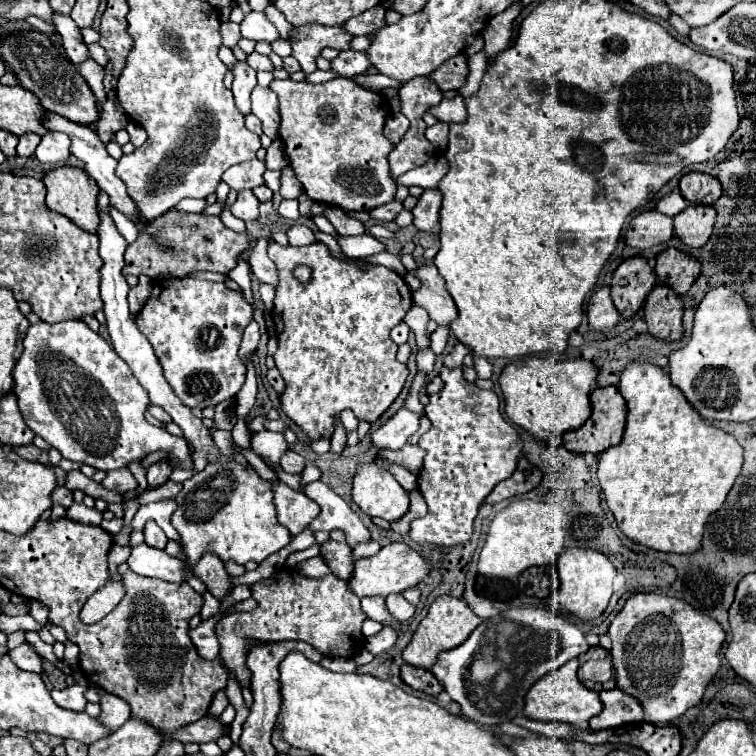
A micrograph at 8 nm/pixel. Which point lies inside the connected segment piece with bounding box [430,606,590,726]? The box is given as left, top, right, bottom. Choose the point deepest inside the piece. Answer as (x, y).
(489, 674)

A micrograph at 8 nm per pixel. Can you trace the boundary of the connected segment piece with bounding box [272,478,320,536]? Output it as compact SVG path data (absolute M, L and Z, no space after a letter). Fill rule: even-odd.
M280 478L272 482L272 492L274 492L276 510L278 510L278 522L292 536L300 534L320 514L320 506L314 500L310 500L304 492L292 490Z

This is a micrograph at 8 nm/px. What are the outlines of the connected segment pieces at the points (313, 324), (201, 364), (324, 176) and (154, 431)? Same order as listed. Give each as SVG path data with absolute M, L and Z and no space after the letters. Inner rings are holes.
M270 242L268 256L278 268L272 320L280 346L274 354L274 360L276 368L286 380L286 390L280 396L286 416L292 418L310 436L310 440L332 434L334 416L346 408L356 412L358 420L378 420L396 400L408 376L408 368L396 360L398 346L390 338L390 330L400 324L412 308L412 290L404 278L380 264L368 264L362 268L354 258L336 258L322 242L300 248L284 248L276 242ZM298 264L312 268L312 282L300 284L292 276L292 270Z
M158 278L152 282L152 294L146 300L144 308L138 312L136 322L140 332L154 346L156 356L166 368L166 378L176 396L190 408L204 408L204 418L214 418L216 404L230 400L238 394L246 378L246 366L238 356L244 328L252 322L252 306L244 300L240 292L226 288L226 284L192 280L192 278Z
M288 78L272 80L270 88L278 94L280 100L280 138L284 142L284 152L296 172L296 178L302 182L304 192L314 202L366 212L370 208L394 200L396 182L390 178L386 160L394 144L382 134L382 126L390 114L390 104L382 94L364 90L350 78L334 78L322 84L294 82Z
M66 320L56 324L40 322L28 328L24 336L24 352L14 368L14 394L18 398L18 406L26 426L36 436L44 438L52 448L60 450L60 454L68 460L110 472L126 468L132 462L140 462L152 452L166 450L168 464L172 468L194 470L192 454L184 438L172 436L164 428L146 422L144 412L150 400L148 394L144 394L140 382L136 382L132 368L100 334L90 330L82 320Z

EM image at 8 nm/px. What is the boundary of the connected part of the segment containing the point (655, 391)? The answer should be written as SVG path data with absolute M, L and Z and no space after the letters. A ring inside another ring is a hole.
M630 362L618 382L627 407L626 428L622 442L598 454L598 480L606 504L614 514L618 528L630 540L662 552L692 554L700 548L704 524L716 512L742 468L742 446L732 434L726 434L712 422L704 420L684 394L672 386L670 376L654 364Z

